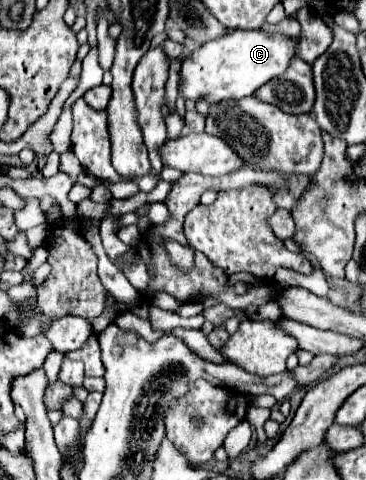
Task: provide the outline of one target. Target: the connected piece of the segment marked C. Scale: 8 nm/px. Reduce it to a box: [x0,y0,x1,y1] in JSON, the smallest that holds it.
[179,30,301,104]

